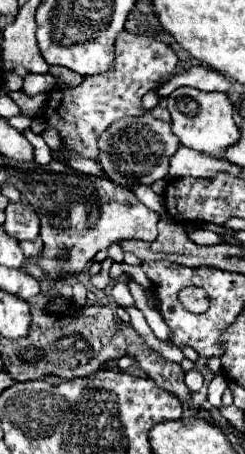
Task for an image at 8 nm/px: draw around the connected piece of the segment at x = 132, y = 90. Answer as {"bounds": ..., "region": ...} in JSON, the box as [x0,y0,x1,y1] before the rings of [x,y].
{"bounds":[47,31,177,159],"region":[[[123,31],[115,41],[115,69],[85,77],[81,85],[73,89],[63,91],[63,101],[59,107],[55,101],[49,103],[49,107],[55,107],[59,115],[49,115],[47,125],[55,127],[61,133],[61,139],[67,147],[75,149],[79,155],[85,155],[89,159],[97,159],[97,137],[109,123],[115,119],[127,117],[127,115],[141,115],[145,113],[141,107],[141,97],[157,89],[165,77],[171,77],[177,67],[177,55],[173,49],[169,49],[165,43],[155,41],[145,35],[133,35],[129,31]]]}

